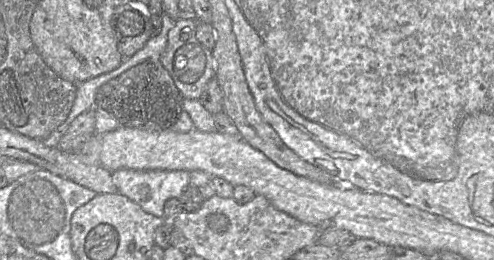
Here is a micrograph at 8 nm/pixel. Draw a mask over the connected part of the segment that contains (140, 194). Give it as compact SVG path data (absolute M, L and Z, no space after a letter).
M120 169L112 172L112 179L118 194L129 198L145 212L161 218L165 202L179 198L190 186L189 172L184 170Z

